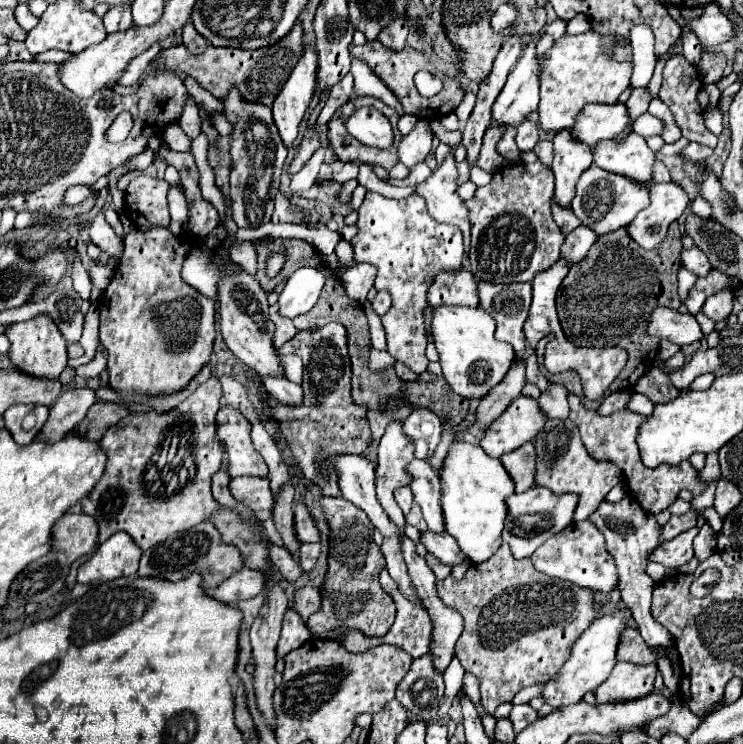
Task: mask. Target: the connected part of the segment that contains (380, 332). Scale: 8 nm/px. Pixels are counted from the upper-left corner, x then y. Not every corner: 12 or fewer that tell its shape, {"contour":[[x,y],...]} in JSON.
{"contour":[[366,301],[364,313],[370,323],[372,345],[386,349],[386,335],[380,317]]}

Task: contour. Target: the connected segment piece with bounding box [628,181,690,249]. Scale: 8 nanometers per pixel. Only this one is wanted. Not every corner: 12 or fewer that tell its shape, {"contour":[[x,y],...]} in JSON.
{"contour":[[676,181],[652,183],[650,205],[628,225],[644,249],[688,205]]}

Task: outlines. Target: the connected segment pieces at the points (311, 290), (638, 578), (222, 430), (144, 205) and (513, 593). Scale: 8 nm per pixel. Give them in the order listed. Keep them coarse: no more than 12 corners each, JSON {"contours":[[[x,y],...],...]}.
{"contours":[[[296,269],[278,299],[290,319],[316,305],[326,271]],[[636,499],[602,501],[588,517],[604,535],[644,641],[672,647],[650,613],[646,573],[660,525]],[[232,407],[216,415],[228,475],[266,477],[250,421]],[[138,175],[126,195],[138,227],[168,225],[170,183]],[[506,543],[436,581],[456,657],[494,715],[550,681],[594,621],[590,589]]]}

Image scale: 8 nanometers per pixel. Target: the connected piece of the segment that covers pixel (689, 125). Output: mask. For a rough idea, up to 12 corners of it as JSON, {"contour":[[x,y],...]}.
{"contour":[[684,55],[668,59],[660,99],[688,141],[716,147],[696,103],[700,75]]}

